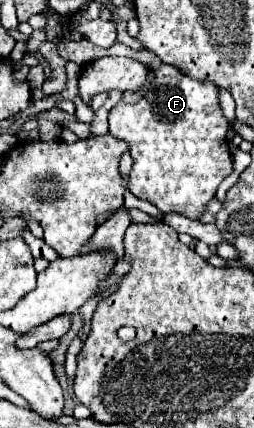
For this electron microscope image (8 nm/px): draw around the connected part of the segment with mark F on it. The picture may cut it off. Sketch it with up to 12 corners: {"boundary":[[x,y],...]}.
{"boundary":[[163,64],[119,102],[129,190],[197,220],[233,172],[219,86]]}

